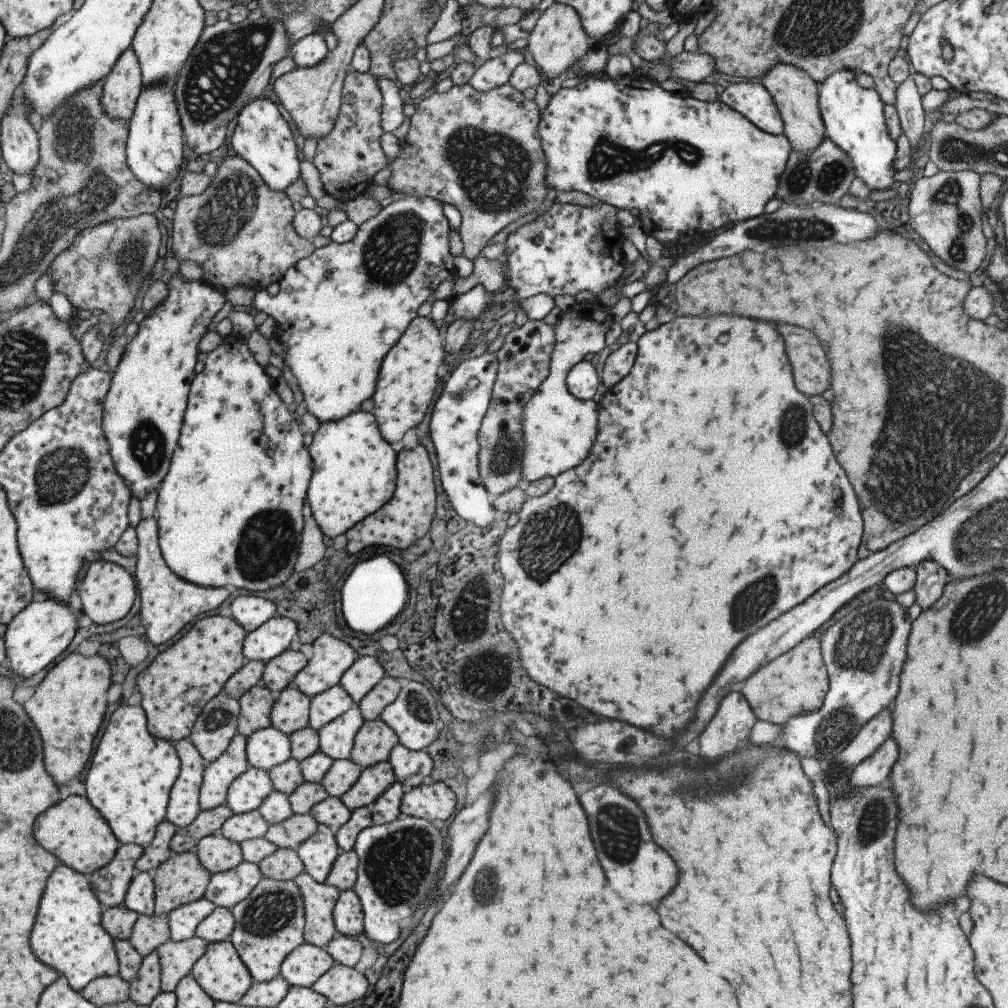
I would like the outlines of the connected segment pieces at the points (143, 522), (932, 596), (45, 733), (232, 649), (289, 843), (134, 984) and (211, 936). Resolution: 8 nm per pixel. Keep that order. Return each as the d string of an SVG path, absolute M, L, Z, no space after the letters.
M143 517L134 526L136 532L136 570L135 582L139 590L140 608L138 611L141 626L144 626L145 636L151 636L151 644L159 646L173 640L185 624L197 620L199 614L215 610L229 594L226 588L202 587L179 579L163 562L158 545L158 526L156 518Z
M923 559L916 564L916 579L913 592L921 609L926 609L941 596L943 585L947 582L948 572L934 560Z
M73 651L47 670L43 679L35 687L33 696L23 704L31 722L35 724L41 746L43 764L47 774L57 782L65 784L69 778L77 776L91 756L93 738L103 720L107 708L105 694L109 688L109 664L103 656L93 654L89 658Z
M205 616L197 620L177 642L155 656L155 660L137 675L141 708L146 716L147 732L156 739L172 743L187 739L201 712L201 704L185 702L189 690L199 690L205 703L222 690L224 682L245 663L242 642L246 632L231 617Z
M309 813L292 814L277 824L268 825L262 837L277 849L296 851L297 847L315 832L317 825L318 822Z
M155 951L142 957L135 978L128 985L128 999L138 1005L148 1005L160 993L160 966Z
M215 907L193 931L195 937L199 937L206 943L218 943L227 941L234 927L234 918L227 907Z

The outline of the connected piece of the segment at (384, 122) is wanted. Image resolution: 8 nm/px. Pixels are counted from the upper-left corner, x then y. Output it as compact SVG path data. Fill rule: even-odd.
M377 76L376 84L381 92L381 112L379 113L379 126L383 133L390 133L400 126L405 116L403 116L403 102L398 90L399 86L393 80L383 76Z

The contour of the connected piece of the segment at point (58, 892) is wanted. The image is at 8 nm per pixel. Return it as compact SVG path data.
M63 864L55 865L39 900L37 918L29 932L29 946L41 964L51 967L59 976L63 975L70 989L78 993L94 978L118 974L114 940L100 923L102 909L103 906L90 889L87 876Z

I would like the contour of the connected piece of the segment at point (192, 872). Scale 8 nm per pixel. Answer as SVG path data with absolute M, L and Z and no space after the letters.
M194 850L184 853L171 853L155 870L151 871L154 884L154 914L166 915L178 906L199 900L204 896L210 872L203 868Z

